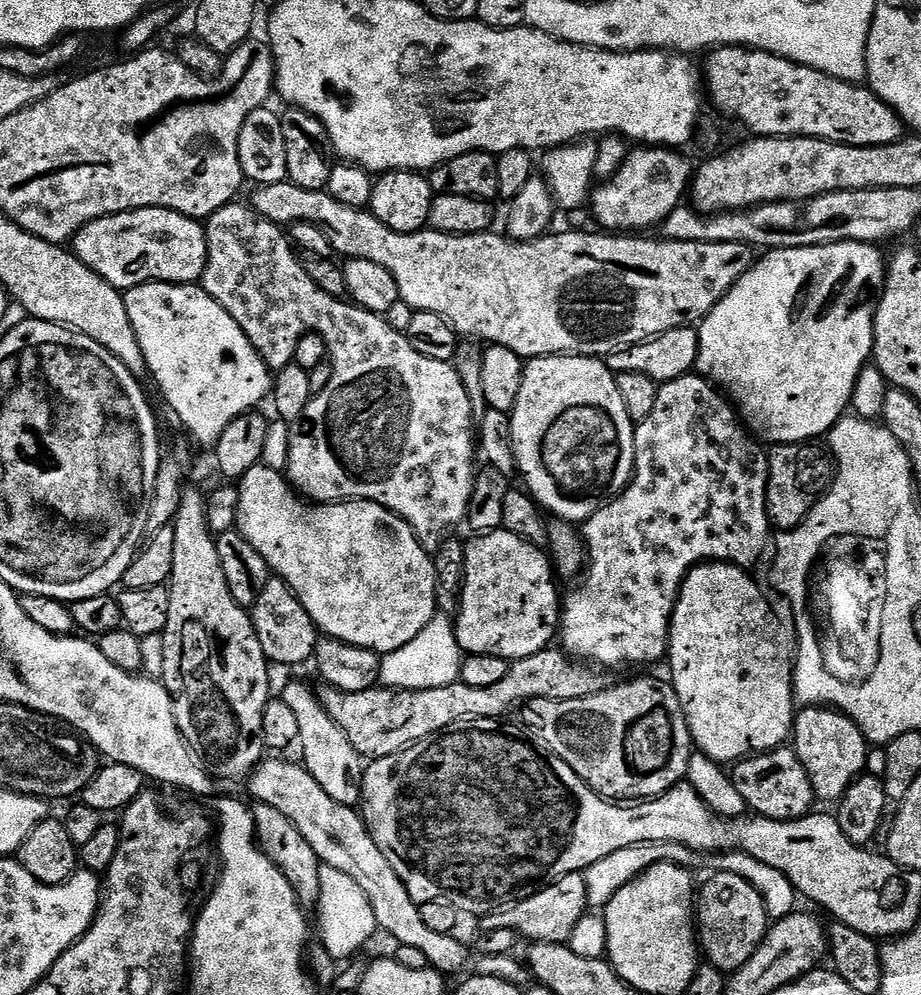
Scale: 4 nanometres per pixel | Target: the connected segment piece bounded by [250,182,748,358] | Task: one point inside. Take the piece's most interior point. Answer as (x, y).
(579, 294)

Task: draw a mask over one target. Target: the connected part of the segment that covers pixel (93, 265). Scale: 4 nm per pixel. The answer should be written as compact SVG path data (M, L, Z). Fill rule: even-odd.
M139 208L137 212L120 212L88 224L74 240L74 255L107 284L117 290L137 288L143 284L196 284L208 269L208 234L205 225L165 208Z

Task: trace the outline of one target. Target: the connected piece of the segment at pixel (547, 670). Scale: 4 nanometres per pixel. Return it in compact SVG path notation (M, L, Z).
M545 650L529 660L519 661L514 671L496 688L475 688L457 682L450 687L431 688L426 692L385 690L380 686L368 692L343 692L324 686L319 689L318 695L320 704L334 718L334 722L338 722L352 745L360 751L361 757L386 760L396 758L399 752L406 751L419 740L439 737L457 726L475 725L472 724L475 720L496 720L529 702L580 700L601 691L602 684L591 672L591 667L577 662L563 650L552 651Z

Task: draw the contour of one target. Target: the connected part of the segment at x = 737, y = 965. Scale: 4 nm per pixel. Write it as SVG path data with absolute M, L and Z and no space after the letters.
M723 870L717 871L717 876L712 876L708 881L704 884L704 889L699 889L698 892L698 940L702 945L702 952L708 955L707 963L711 965L713 968L720 969L721 972L725 974L731 974L739 971L740 968L746 966L748 962L750 962L753 954L757 952L760 948L760 944L767 938L768 930L770 927L770 915L768 913L768 908L764 904L764 899L762 898L762 894L756 889L754 886L750 886L750 882L746 882L746 878L742 878L738 874L734 874L733 872L726 872Z

